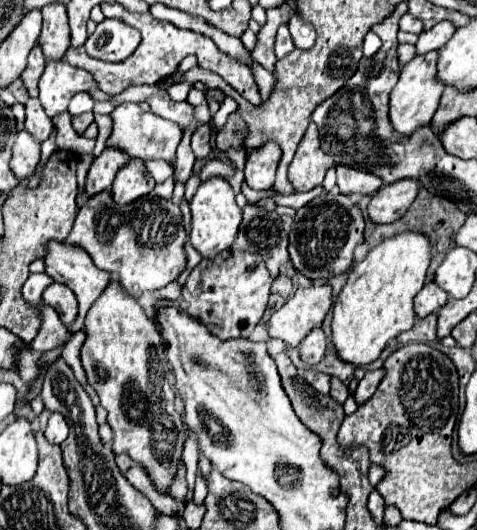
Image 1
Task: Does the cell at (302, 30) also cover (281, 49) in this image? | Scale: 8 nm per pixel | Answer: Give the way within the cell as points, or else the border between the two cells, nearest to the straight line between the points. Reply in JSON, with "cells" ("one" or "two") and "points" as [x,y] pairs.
{"cells":"two","points":[[287,24],[292,39],[294,40],[294,45],[296,49]]}

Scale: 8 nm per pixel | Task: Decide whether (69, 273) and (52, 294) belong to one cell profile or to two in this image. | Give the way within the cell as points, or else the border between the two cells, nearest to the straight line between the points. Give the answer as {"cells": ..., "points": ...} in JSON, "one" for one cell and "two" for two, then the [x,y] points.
{"cells":"two","points":[[53,282],[58,282],[59,284],[67,285],[76,296],[79,307],[79,313],[76,317],[76,320],[70,326],[68,326]]}

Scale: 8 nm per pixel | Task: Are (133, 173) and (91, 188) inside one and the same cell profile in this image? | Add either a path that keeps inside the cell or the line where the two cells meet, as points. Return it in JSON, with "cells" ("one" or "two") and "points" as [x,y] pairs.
{"cells":"two","points":[[111,190],[112,183],[116,178],[116,173],[118,173],[118,171],[122,167],[124,167],[124,165],[127,165],[130,162],[131,158]]}

